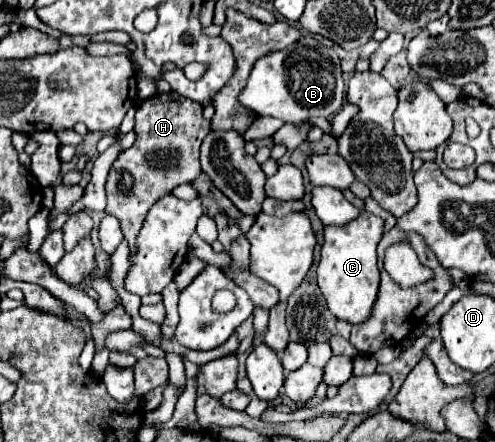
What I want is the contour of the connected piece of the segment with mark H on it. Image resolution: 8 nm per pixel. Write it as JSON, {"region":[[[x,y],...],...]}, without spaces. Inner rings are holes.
{"region":[[[175,91],[159,93],[145,99],[135,115],[137,141],[133,147],[119,153],[107,179],[107,209],[121,223],[125,239],[133,245],[141,223],[149,209],[169,195],[181,183],[193,183],[201,175],[199,145],[211,131],[211,121],[203,117],[203,107],[197,101],[185,99]]]}

